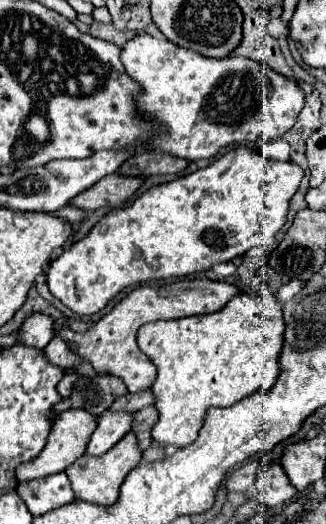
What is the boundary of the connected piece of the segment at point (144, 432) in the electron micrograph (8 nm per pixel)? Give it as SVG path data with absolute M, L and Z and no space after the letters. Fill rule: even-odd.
M148 406L144 410L138 410L134 414L134 424L132 424L132 432L138 436L138 446L140 450L146 450L154 444L152 440L152 424L156 424L158 420L158 410L154 406Z

